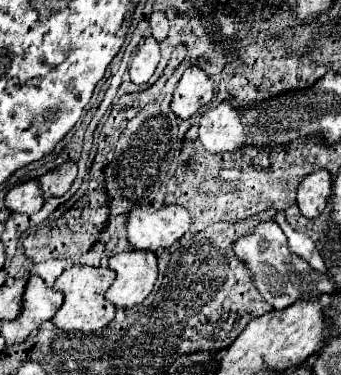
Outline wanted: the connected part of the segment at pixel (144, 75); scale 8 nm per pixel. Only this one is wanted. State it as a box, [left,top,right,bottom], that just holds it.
[128,38,160,84]

